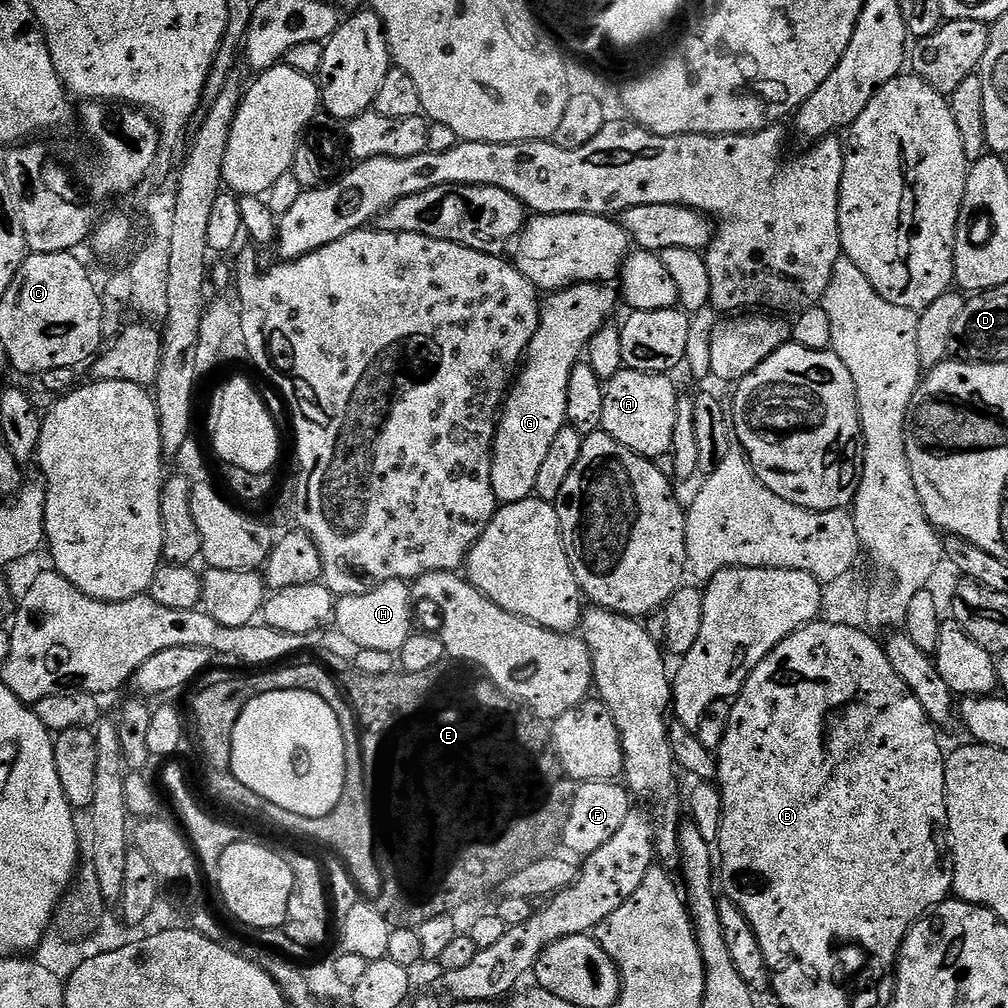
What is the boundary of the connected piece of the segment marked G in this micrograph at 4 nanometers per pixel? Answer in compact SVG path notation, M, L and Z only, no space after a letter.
M571 284L541 303L538 330L502 405L492 443L490 482L501 505L522 502L535 493L538 469L558 430L566 426L570 374L585 355L590 338L613 319L616 300L618 304L617 289L607 284Z

